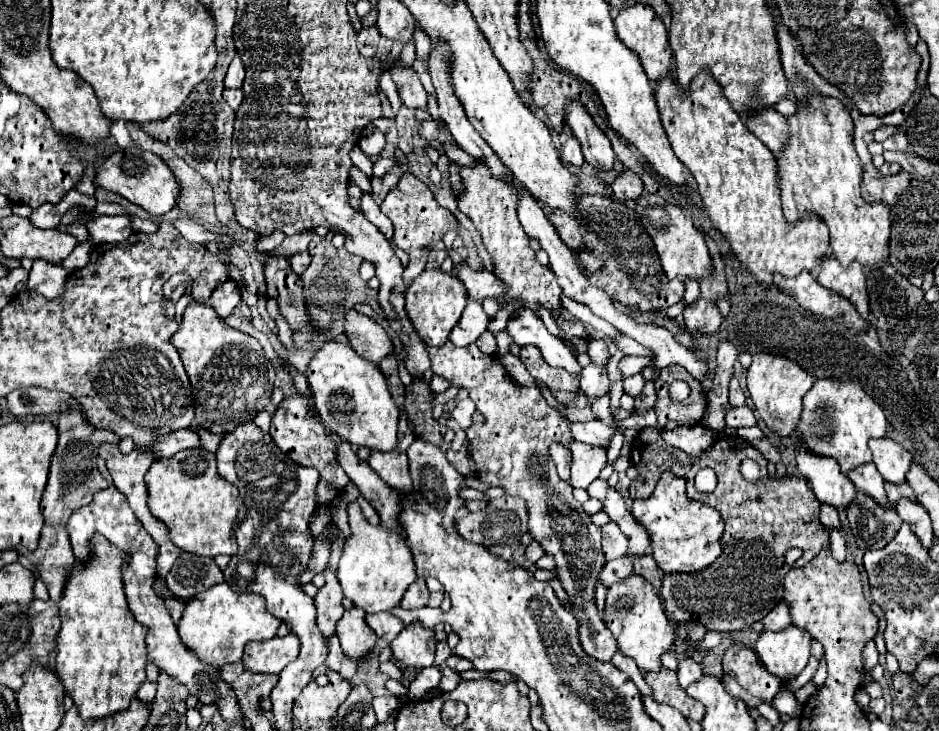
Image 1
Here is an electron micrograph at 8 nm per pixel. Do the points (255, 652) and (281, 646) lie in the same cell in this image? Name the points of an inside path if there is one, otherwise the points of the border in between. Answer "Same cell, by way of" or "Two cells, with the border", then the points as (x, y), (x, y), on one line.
Same cell, by way of (256, 656)

